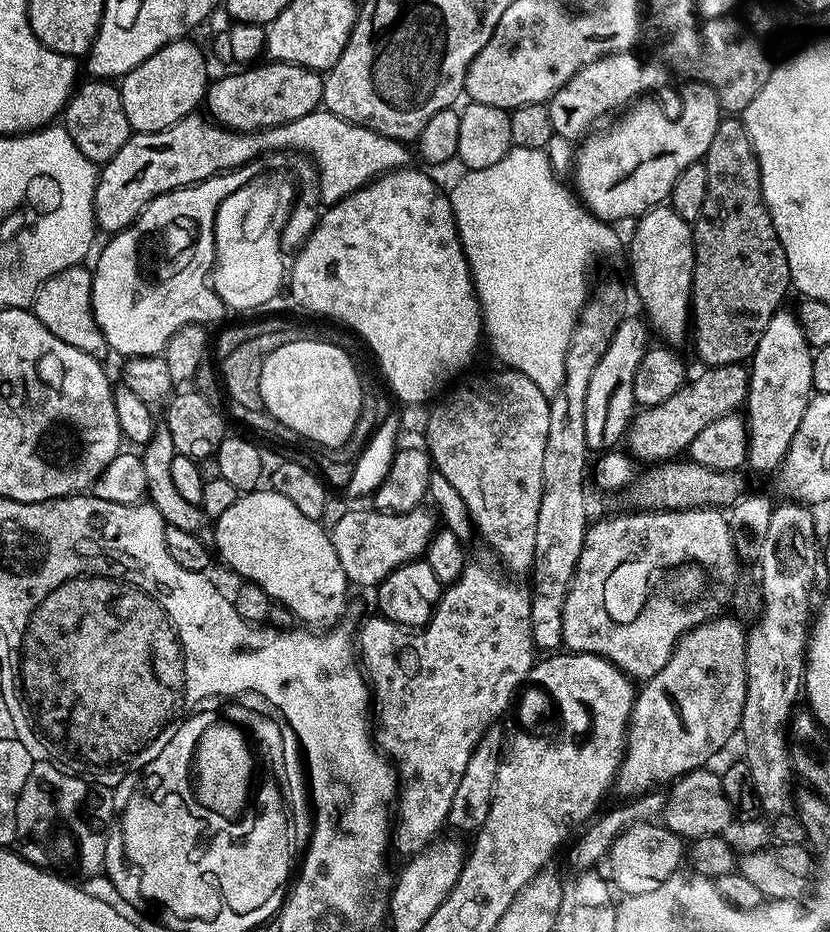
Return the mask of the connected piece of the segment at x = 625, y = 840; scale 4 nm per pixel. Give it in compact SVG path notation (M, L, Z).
M651 821L632 824L611 846L608 855L611 883L624 896L648 894L658 890L666 878L681 869L685 856L686 844L683 837L674 834L662 824Z

